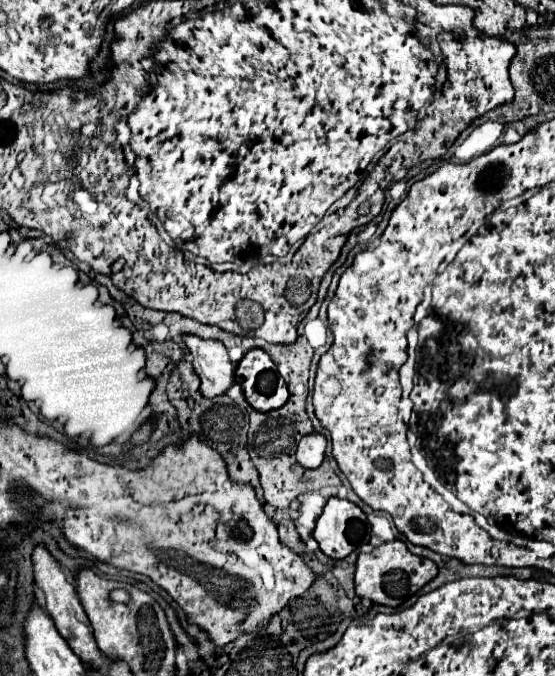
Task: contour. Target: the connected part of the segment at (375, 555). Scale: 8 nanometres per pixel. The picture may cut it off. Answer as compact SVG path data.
M394 539L374 547L370 553L360 553L356 559L356 595L366 597L374 603L398 607L406 597L414 595L420 587L424 587L438 573L438 565L430 559L412 555L404 541Z

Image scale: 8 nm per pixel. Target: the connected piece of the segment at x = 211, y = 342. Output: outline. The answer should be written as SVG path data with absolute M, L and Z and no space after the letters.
M182 335L182 339L194 359L194 371L202 381L200 391L206 397L224 393L234 381L234 367L226 347L216 339L200 339L196 335Z

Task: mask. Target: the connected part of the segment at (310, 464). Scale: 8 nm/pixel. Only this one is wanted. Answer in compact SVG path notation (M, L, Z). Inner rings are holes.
M312 431L308 435L302 435L298 449L296 449L296 459L302 467L306 469L314 469L322 463L324 459L324 451L326 451L326 437L324 433Z

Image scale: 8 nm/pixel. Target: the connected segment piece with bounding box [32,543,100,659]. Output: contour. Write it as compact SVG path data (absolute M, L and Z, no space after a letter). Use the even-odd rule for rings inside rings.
M44 543L34 547L32 565L34 565L34 583L44 591L46 611L48 611L48 615L52 615L60 635L66 639L66 643L72 647L72 651L76 651L76 655L80 655L80 659L96 659L96 651L100 651L100 649L94 641L90 621L88 621L88 617L86 617L86 613L74 593L74 585L68 583L66 575L62 573L60 563L50 555L50 551L46 549Z

